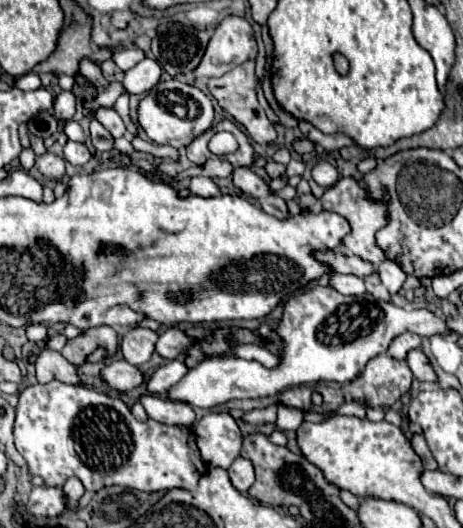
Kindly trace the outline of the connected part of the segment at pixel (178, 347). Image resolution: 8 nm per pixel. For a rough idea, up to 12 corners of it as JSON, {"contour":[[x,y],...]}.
{"contour":[[178,327],[160,333],[156,353],[168,361],[194,341]]}

